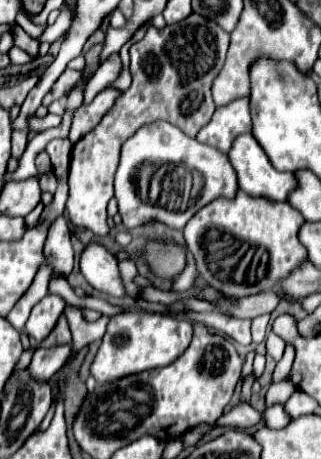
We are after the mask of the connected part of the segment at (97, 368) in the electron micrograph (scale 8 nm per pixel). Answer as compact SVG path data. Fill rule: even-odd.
M136 311L114 315L106 327L102 345L96 353L90 373L96 377L96 381L114 381L130 373L164 367L176 361L182 355L182 351L186 351L186 347L192 341L192 335L194 329L192 321L188 319L176 319L158 313L136 313Z

